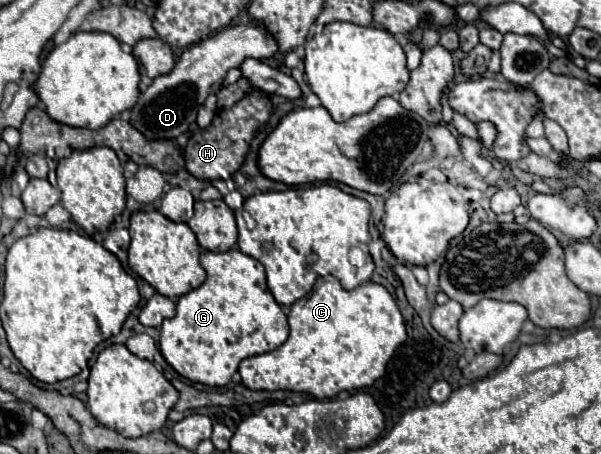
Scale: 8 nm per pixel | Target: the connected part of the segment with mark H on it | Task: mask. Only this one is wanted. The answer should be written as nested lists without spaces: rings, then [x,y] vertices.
[[[249,92],[233,108],[219,110],[207,128],[197,130],[189,138],[185,148],[185,168],[199,180],[217,180],[217,178],[227,180],[243,164],[253,134],[265,126],[269,114],[271,114],[269,96],[259,92]]]

